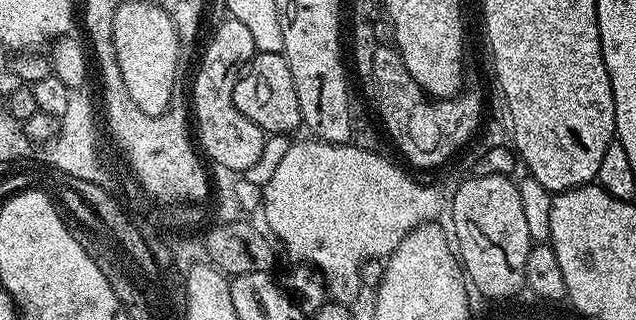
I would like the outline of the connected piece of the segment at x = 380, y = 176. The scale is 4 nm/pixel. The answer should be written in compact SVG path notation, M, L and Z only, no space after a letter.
M318 139L306 140L290 142L281 163L263 186L261 214L267 220L269 233L271 228L270 236L287 248L289 256L318 268L326 277L328 294L336 302L351 303L355 292L361 289L359 268L363 262L390 257L409 231L434 222L439 213L439 193L427 185L418 185L405 170L386 161L382 152L370 153L350 143L334 145Z

